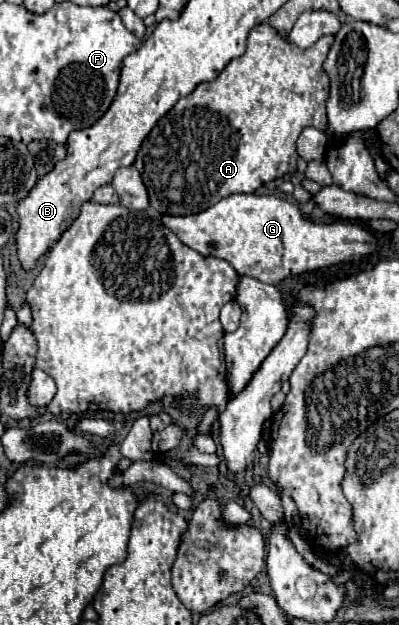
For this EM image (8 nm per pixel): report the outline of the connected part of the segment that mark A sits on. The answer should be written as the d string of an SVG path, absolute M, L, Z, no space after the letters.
M266 23L254 27L248 37L246 53L232 59L214 81L200 83L190 95L182 97L144 139L134 167L140 171L148 189L150 205L162 215L192 215L212 207L228 195L254 193L266 181L294 173L298 159L296 139L302 129L316 127L326 132L328 127L328 75L322 63L332 41L332 35L324 35L316 45L300 49Z

